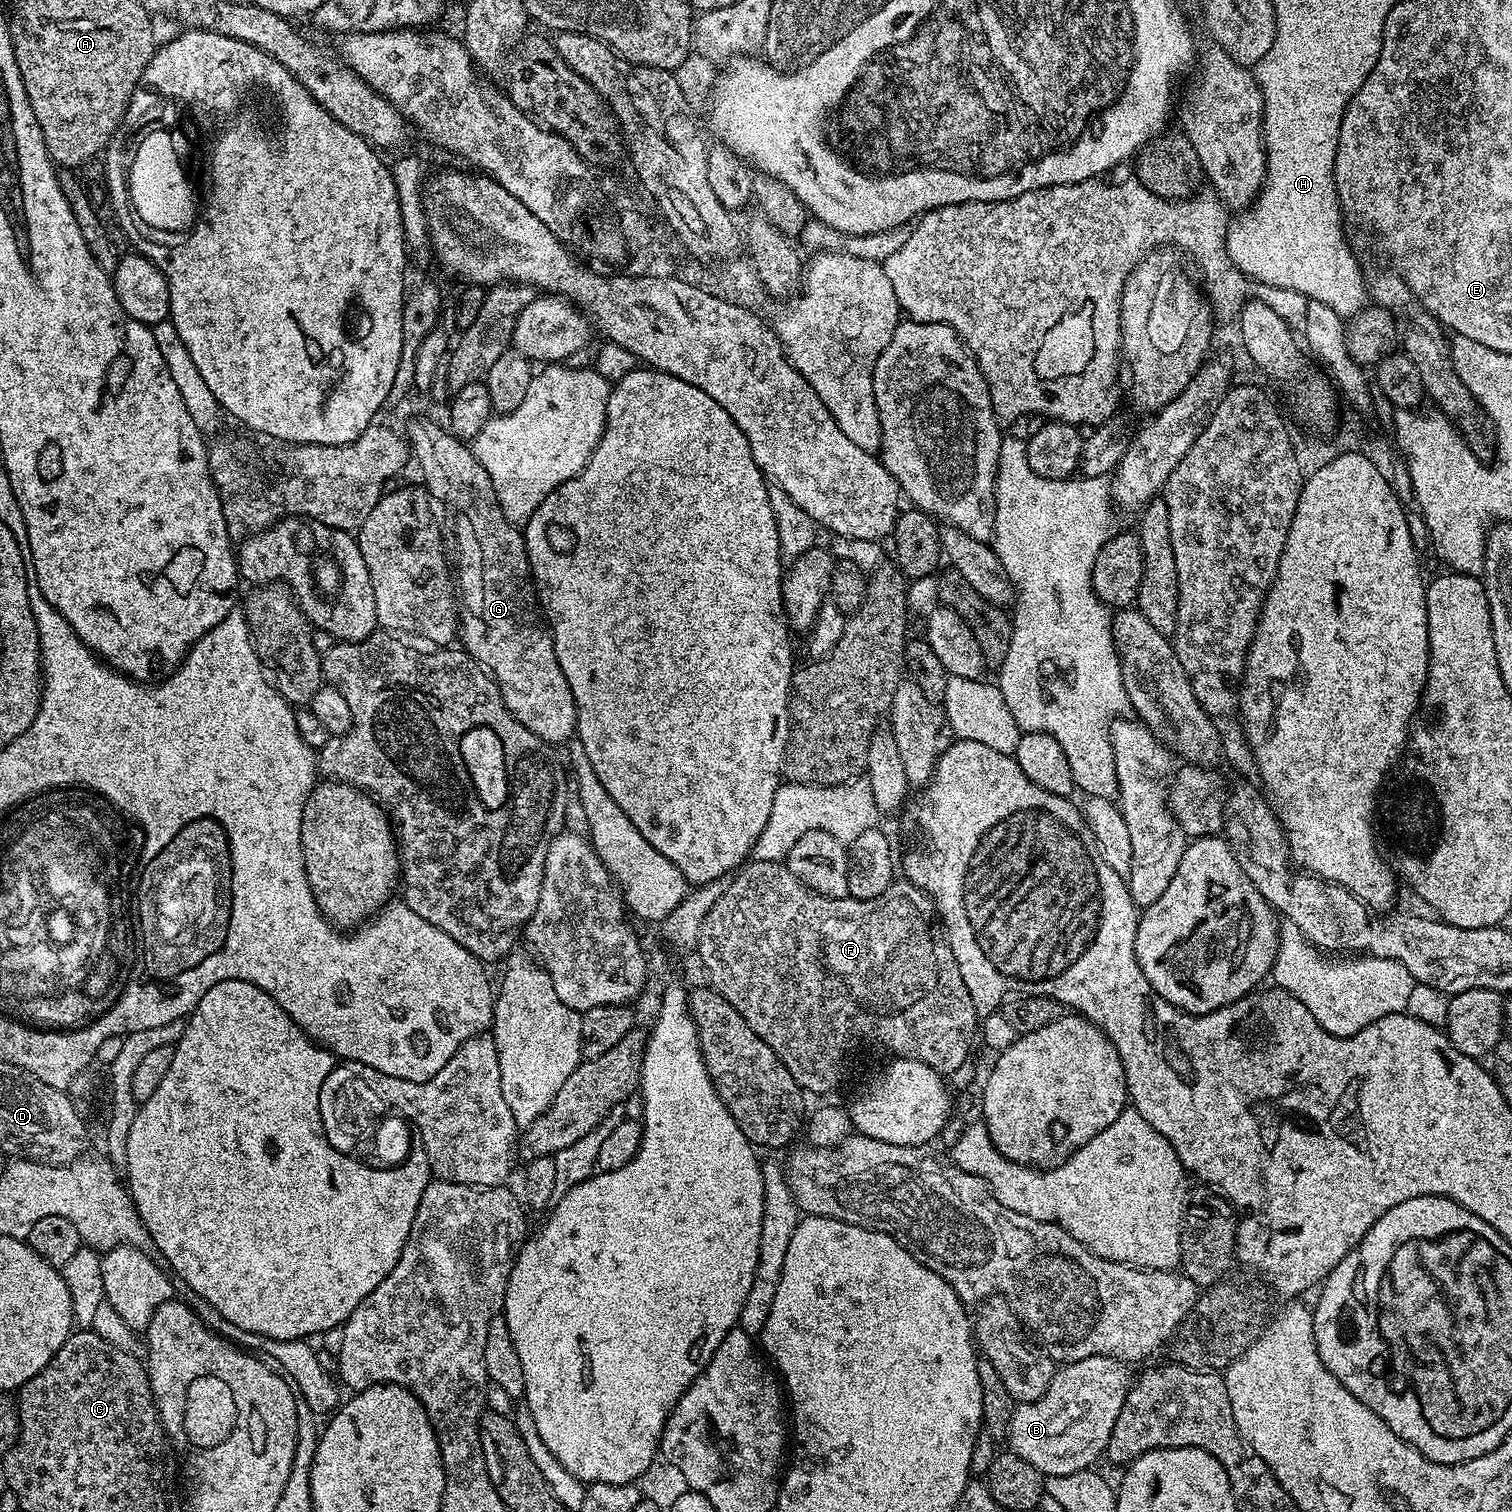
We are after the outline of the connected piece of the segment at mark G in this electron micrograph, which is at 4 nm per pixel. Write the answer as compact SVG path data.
M436 422L430 428L423 428L422 425L412 428L408 440L414 460L420 463L420 472L424 475L423 487L428 489L428 495L437 505L444 504L456 523L454 572L458 577L458 600L462 605L458 612L458 636L461 641L464 639L464 651L474 657L477 664L495 680L504 705L518 722L522 722L522 726L526 726L526 730L538 734L538 738L553 746L571 741L576 730L574 694L554 654L552 629L548 627L538 603L521 529L502 514L494 486L486 470L482 470L482 462L478 462L465 441L459 440L447 427Z

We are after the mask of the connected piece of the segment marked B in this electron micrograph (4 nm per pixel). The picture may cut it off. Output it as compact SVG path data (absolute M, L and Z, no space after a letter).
M1091 1356L1057 1367L1042 1398L1029 1404L1017 1403L1013 1407L1012 1417L1006 1429L1007 1451L1030 1462L1030 1466L1037 1468L1045 1478L1091 1469L1095 1465L1095 1460L1107 1453L1114 1422L1118 1422L1118 1414L1126 1402L1128 1389L1132 1387L1134 1372L1128 1368L1131 1367L1125 1361L1115 1360L1109 1356Z

